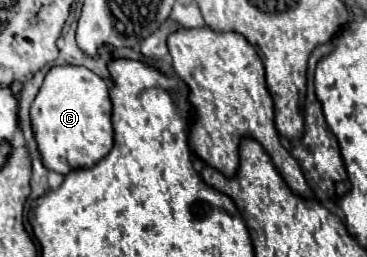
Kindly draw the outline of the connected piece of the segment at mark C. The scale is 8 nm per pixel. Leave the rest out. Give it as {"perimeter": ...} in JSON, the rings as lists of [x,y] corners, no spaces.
{"perimeter":[[[52,66],[44,78],[44,84],[36,100],[30,106],[34,138],[38,142],[38,150],[46,168],[58,174],[68,174],[78,168],[90,168],[98,160],[102,160],[112,150],[112,142],[114,142],[110,116],[112,116],[112,102],[108,96],[108,86],[100,76],[96,76],[94,72],[82,66]]]}

